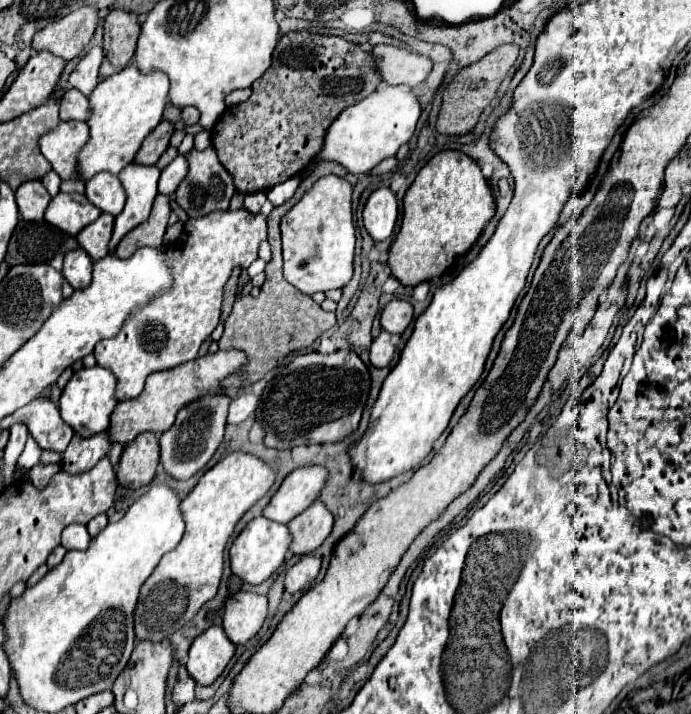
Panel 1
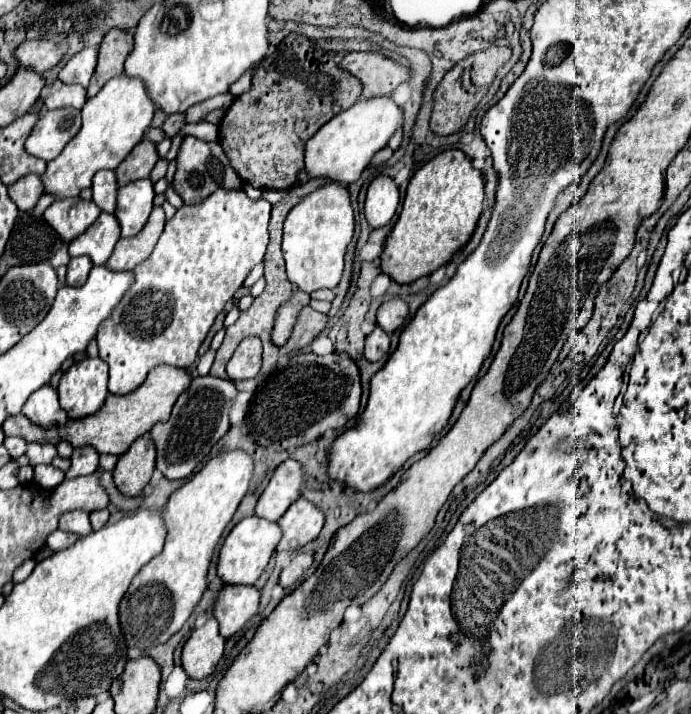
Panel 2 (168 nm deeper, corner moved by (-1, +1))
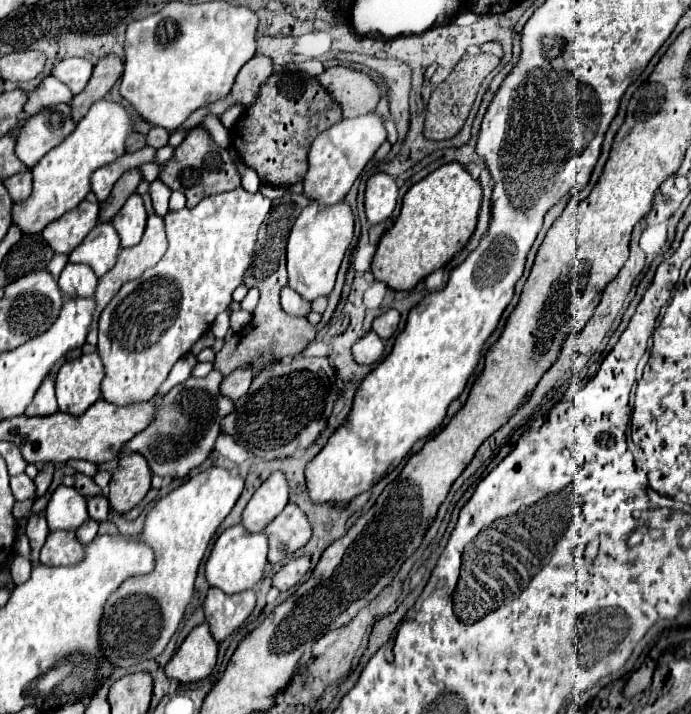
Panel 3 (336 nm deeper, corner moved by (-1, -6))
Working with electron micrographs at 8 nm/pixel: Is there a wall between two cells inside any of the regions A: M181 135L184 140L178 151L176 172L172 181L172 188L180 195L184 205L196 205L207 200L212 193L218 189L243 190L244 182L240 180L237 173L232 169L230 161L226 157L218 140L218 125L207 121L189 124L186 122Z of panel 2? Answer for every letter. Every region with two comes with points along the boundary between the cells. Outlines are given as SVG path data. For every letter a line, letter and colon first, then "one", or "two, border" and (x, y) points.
A: two, border (184, 138), (187, 135), (195, 135), (202, 140), (216, 140)

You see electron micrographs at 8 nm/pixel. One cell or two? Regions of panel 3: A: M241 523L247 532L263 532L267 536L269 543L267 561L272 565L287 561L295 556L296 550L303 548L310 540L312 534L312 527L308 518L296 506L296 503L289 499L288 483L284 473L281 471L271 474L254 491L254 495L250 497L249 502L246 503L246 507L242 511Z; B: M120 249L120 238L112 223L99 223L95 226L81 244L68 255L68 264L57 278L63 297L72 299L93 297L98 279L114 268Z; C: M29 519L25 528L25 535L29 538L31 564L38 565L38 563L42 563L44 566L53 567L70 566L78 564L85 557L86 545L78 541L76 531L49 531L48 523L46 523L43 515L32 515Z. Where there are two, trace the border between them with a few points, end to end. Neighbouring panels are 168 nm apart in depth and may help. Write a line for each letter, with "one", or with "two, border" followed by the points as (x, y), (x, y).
A: two, border (289, 499), (283, 508), (263, 528), (263, 531)
B: two, border (68, 261), (85, 263), (98, 278)
C: two, border (49, 531), (38, 554), (40, 562)

